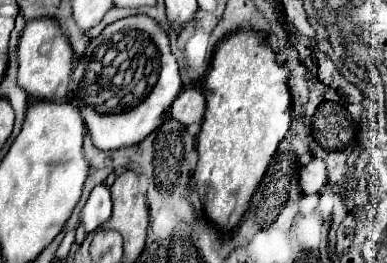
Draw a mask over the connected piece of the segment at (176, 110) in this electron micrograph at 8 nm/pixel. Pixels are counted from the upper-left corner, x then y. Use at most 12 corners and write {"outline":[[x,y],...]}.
{"outline":[[197,87],[183,89],[171,105],[181,125],[203,121],[205,95]]}

